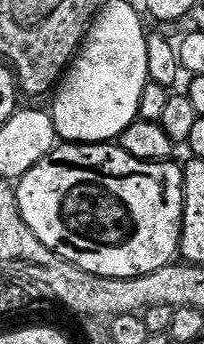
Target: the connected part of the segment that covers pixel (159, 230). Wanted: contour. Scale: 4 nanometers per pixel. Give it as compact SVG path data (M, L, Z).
M62 142L49 152L39 164L32 166L24 178L17 181L16 191L18 194L18 205L20 214L24 222L60 258L80 266L80 270L88 270L88 274L96 274L104 278L136 278L144 274L152 274L160 270L165 264L171 263L179 255L182 247L182 215L184 214L184 198L186 197L186 178L184 168L181 163L173 162L152 162L142 161L140 158L134 158L132 154L126 153L117 143L107 142L105 144L79 144L77 142Z

